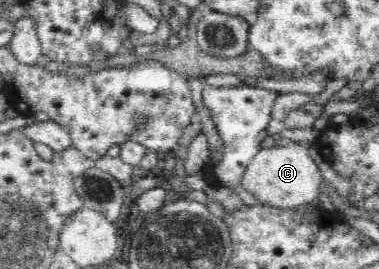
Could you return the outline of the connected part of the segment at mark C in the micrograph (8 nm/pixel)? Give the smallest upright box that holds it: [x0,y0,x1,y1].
[240,142,322,209]

